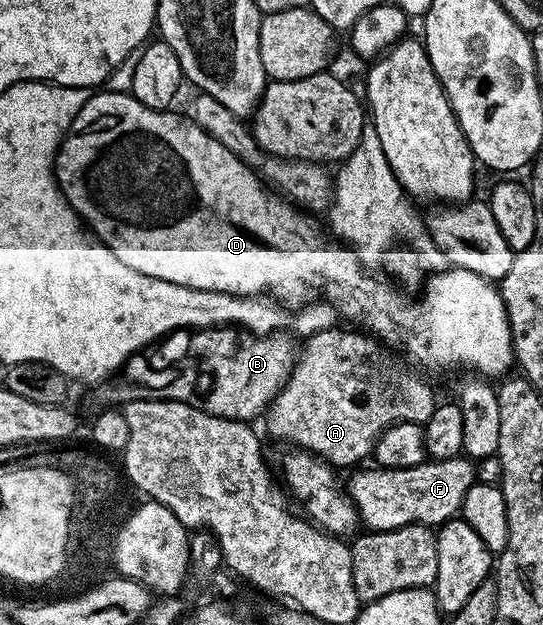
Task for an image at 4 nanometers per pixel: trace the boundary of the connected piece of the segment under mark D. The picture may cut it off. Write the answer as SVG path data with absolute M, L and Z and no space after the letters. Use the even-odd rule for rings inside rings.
M101 89L90 94L89 100L83 105L83 109L79 109L79 113L73 119L73 124L70 125L65 138L61 140L57 148L57 154L53 161L53 173L57 181L57 188L61 191L66 202L81 218L86 228L100 242L104 243L105 247L119 261L123 261L123 265L127 265L147 277L159 277L163 281L171 281L175 285L183 285L191 289L203 289L204 291L218 291L219 293L242 297L261 297L266 294L264 291L270 291L277 299L299 299L308 291L322 291L325 294L322 295L324 302L328 303L337 312L338 316L345 318L346 315L349 319L358 319L362 323L360 326L367 329L368 334L376 337L390 348L400 349L414 364L422 363L425 367L457 367L462 363L463 366L470 367L473 370L470 372L481 377L491 377L489 375L501 377L508 372L505 370L509 366L511 368L514 366L513 339L510 337L508 319L505 316L498 288L492 282L480 279L478 275L467 269L449 267L448 270L430 274L420 288L419 295L421 295L421 299L413 299L408 303L407 300L396 295L387 284L380 283L373 276L373 273L366 270L354 250L337 241L328 243L317 232L317 223L313 220L316 218L312 214L306 213L302 208L290 203L288 199L282 199L280 195L266 187L261 182L261 176L249 164L241 160L238 155L231 153L231 149L224 147L215 136L199 129L188 118L182 117L180 119L179 116L172 115L174 113L172 110L156 111L147 105L143 105L132 93L116 89L105 90ZM184 183L186 189L193 194L193 207L187 208L186 211L184 207Z

